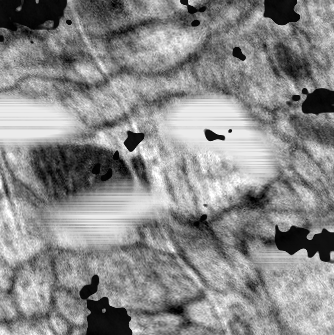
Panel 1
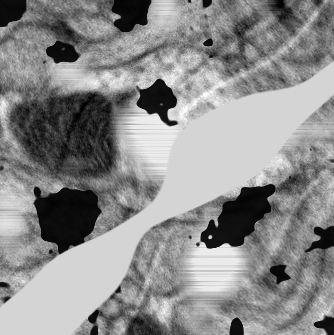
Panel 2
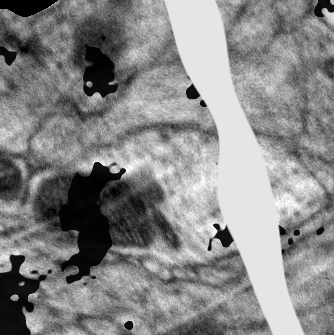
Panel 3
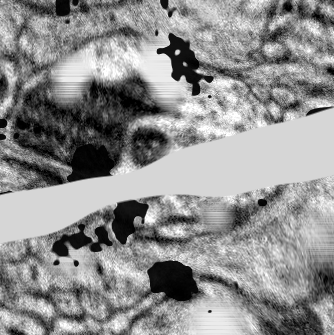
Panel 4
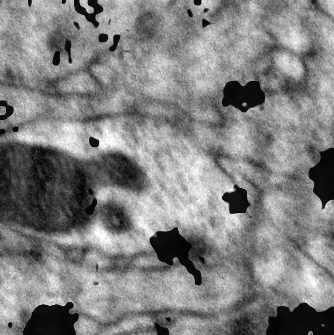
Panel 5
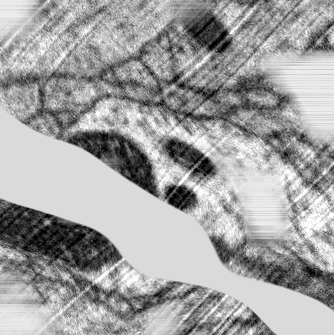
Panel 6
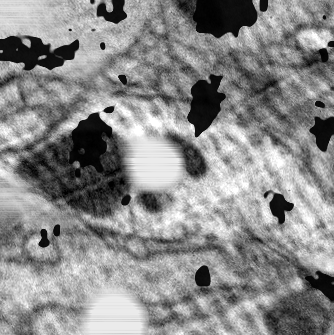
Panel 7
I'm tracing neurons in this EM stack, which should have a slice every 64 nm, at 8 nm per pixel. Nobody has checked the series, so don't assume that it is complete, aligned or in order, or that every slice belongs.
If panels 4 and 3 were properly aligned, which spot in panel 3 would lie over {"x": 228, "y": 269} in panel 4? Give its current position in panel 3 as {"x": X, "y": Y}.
{"x": 252, "y": 312}

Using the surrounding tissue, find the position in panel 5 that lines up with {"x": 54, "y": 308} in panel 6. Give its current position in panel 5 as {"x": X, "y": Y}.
{"x": 12, "y": 284}

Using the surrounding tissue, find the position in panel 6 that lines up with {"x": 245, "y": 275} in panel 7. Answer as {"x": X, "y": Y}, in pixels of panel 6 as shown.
{"x": 235, "y": 308}

